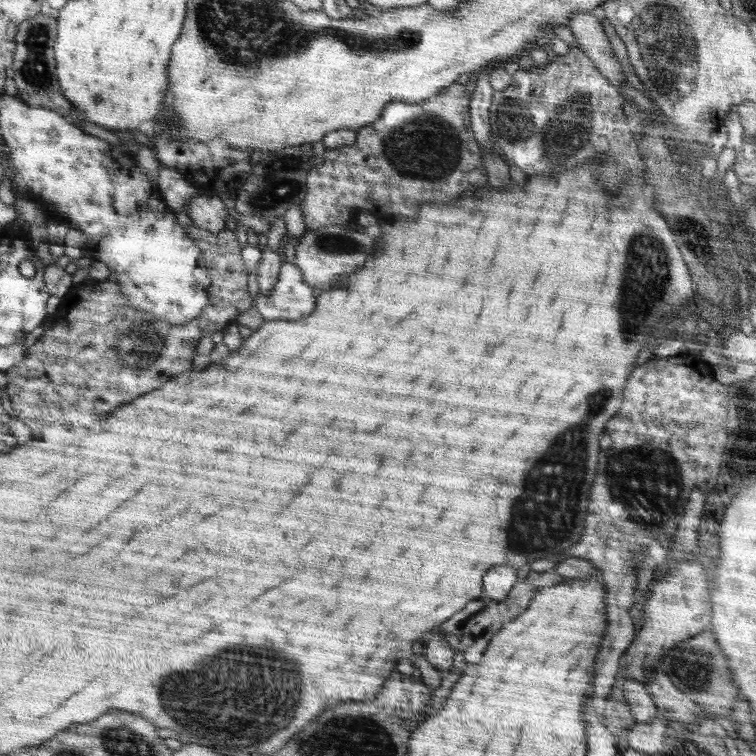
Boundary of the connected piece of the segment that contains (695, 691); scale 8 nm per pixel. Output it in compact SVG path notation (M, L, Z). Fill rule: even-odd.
M702 632L678 643L665 656L662 666L672 684L711 717L728 716L732 712L732 704L738 696L738 686L732 680L732 672L728 672L726 656L712 632Z

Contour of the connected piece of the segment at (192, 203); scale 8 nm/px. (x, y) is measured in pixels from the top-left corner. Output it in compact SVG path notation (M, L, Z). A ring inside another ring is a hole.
M198 194L189 200L185 211L198 228L217 233L226 229L227 208L219 196Z

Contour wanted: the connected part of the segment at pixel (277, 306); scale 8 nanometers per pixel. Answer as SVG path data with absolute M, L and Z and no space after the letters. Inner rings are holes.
M285 262L280 267L278 283L271 293L258 290L255 309L266 321L298 320L308 316L316 306L316 290L303 280L301 270Z

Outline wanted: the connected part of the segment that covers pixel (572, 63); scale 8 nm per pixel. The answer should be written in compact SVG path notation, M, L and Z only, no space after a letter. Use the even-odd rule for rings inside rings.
M578 47L550 58L548 66L532 68L530 72L518 69L512 76L512 84L496 91L491 101L489 121L499 154L526 174L558 176L579 167L588 158L606 156L610 160L602 166L602 180L616 194L624 172L645 165L626 123L625 98Z

